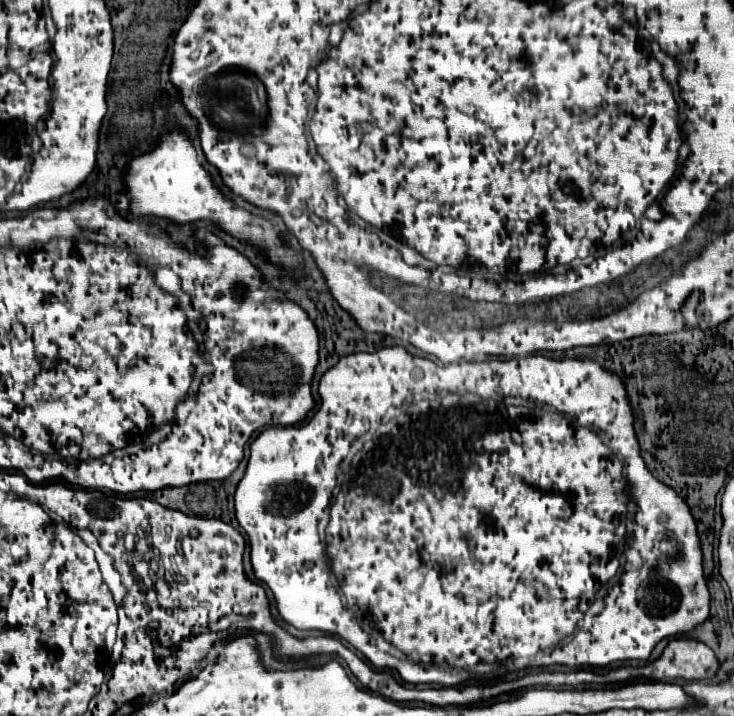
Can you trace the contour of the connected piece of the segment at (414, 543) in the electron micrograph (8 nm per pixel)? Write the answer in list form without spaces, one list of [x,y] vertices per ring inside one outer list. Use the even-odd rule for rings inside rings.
[[[389,346],[389,348],[381,348],[381,350],[379,350],[379,352],[373,352],[373,354],[367,354],[367,352],[359,352],[359,354],[351,354],[351,356],[345,356],[345,358],[341,358],[341,360],[339,360],[339,362],[337,362],[337,366],[333,366],[333,368],[331,368],[331,370],[327,370],[327,372],[325,372],[325,374],[323,374],[323,378],[321,378],[321,386],[319,386],[319,394],[321,394],[321,408],[319,408],[319,410],[317,410],[317,412],[315,412],[315,414],[313,414],[313,418],[311,418],[311,420],[309,420],[309,422],[307,422],[307,424],[303,424],[303,426],[295,426],[295,428],[265,428],[265,430],[263,430],[263,432],[261,432],[261,434],[259,434],[259,436],[257,436],[257,438],[255,438],[255,440],[253,440],[253,444],[251,444],[251,446],[249,446],[249,448],[251,448],[251,456],[249,456],[249,464],[247,464],[247,472],[245,472],[245,476],[243,476],[243,480],[241,480],[241,482],[239,482],[239,486],[237,486],[237,492],[235,492],[235,510],[237,510],[237,520],[239,520],[239,524],[241,524],[241,528],[243,528],[243,530],[245,530],[245,532],[247,532],[247,536],[249,536],[249,542],[251,542],[251,564],[253,564],[253,570],[255,570],[255,576],[257,576],[257,578],[259,578],[259,580],[263,580],[263,582],[265,582],[265,584],[267,584],[267,586],[269,586],[269,588],[271,588],[271,590],[273,590],[273,594],[275,594],[275,600],[277,600],[277,608],[279,608],[279,614],[281,614],[281,616],[283,616],[283,620],[285,620],[285,622],[289,622],[289,624],[293,624],[293,626],[295,626],[295,628],[299,628],[299,630],[319,630],[319,632],[327,632],[327,634],[335,634],[335,636],[339,636],[339,638],[343,638],[343,640],[347,640],[347,642],[349,642],[349,644],[353,644],[353,646],[355,646],[355,648],[357,648],[357,650],[359,650],[359,652],[361,652],[361,654],[363,654],[363,656],[365,656],[365,658],[367,658],[367,660],[369,660],[369,662],[371,662],[371,664],[373,664],[373,666],[375,666],[375,668],[389,668],[389,670],[397,670],[397,672],[399,672],[399,676],[401,676],[401,678],[403,678],[403,680],[405,680],[405,682],[409,682],[409,684],[441,684],[441,686],[457,686],[457,684],[473,684],[473,682],[475,682],[475,680],[487,680],[487,678],[491,678],[491,676],[487,676],[487,674],[493,674],[493,676],[497,676],[497,674],[503,674],[503,672],[507,672],[507,666],[509,666],[509,668],[511,668],[511,664],[513,664],[513,668],[511,668],[511,670],[523,670],[523,668],[527,668],[527,666],[551,666],[551,664],[563,664],[563,666],[569,666],[569,668],[579,668],[579,666],[607,666],[607,664],[611,664],[611,662],[617,662],[617,660],[647,660],[647,658],[649,658],[649,654],[651,654],[651,650],[653,650],[653,648],[655,648],[655,644],[657,644],[657,642],[659,642],[659,640],[663,640],[663,638],[667,638],[667,636],[675,636],[675,634],[679,634],[679,632],[689,632],[689,630],[691,630],[691,628],[695,628],[695,626],[697,626],[697,624],[701,624],[701,622],[703,622],[703,620],[705,620],[705,618],[707,618],[707,616],[709,616],[709,590],[707,590],[707,584],[705,584],[705,580],[703,580],[703,566],[701,566],[701,560],[703,560],[703,556],[701,556],[701,544],[699,544],[699,538],[697,538],[697,528],[695,528],[695,520],[693,520],[693,518],[691,518],[691,512],[689,512],[689,508],[687,508],[687,504],[685,504],[685,502],[683,502],[683,500],[681,500],[681,498],[679,498],[679,496],[677,496],[677,494],[675,494],[675,490],[673,490],[673,488],[669,488],[669,486],[665,486],[665,484],[661,484],[661,482],[659,482],[659,480],[655,480],[655,478],[653,478],[653,476],[651,476],[651,474],[649,474],[649,470],[647,470],[647,468],[645,468],[645,463],[644,463],[644,460],[643,460],[643,458],[641,458],[641,454],[640,454],[640,448],[639,448],[639,444],[638,444],[638,441],[637,441],[637,440],[635,440],[635,432],[633,432],[633,414],[631,414],[631,408],[629,408],[629,400],[627,400],[627,394],[625,394],[625,386],[623,386],[623,382],[621,382],[621,380],[619,380],[619,378],[617,378],[617,376],[615,376],[615,374],[611,374],[611,372],[607,372],[607,370],[603,370],[603,368],[601,368],[601,366],[599,366],[599,364],[595,364],[595,362],[589,362],[589,360],[551,360],[551,358],[545,358],[545,356],[531,356],[531,358],[521,358],[521,360],[517,360],[517,358],[513,358],[513,360],[489,360],[489,362],[469,362],[469,364],[457,364],[457,366],[453,366],[453,368],[451,368],[451,366],[441,366],[441,364],[435,364],[435,362],[431,362],[431,360],[427,360],[427,358],[417,358],[417,356],[411,356],[411,354],[409,354],[409,352],[407,352],[407,350],[403,350],[403,348],[401,348],[401,346]],[[479,388],[489,388],[489,390],[495,390],[495,392],[497,392],[497,394],[498,394],[498,395],[499,395],[499,396],[500,396],[500,395],[501,395],[501,396],[503,396],[503,397],[506,397],[506,396],[511,396],[511,397],[513,397],[513,398],[525,398],[525,400],[527,400],[527,402],[528,402],[528,408],[525,408],[525,406],[523,406],[523,404],[507,404],[507,402],[497,402],[497,400],[493,400],[493,398],[481,398],[481,396],[477,396],[477,394],[467,394],[467,396],[465,396],[465,394],[466,394],[466,393],[467,393],[467,390],[479,390]],[[373,422],[377,422],[377,426],[375,426],[375,434],[373,434],[373,436],[367,436],[367,440],[365,440],[365,442],[363,442],[363,440],[361,440],[361,444],[359,444],[359,442],[357,442],[357,446],[355,446],[355,450],[353,450],[353,454],[351,454],[351,468],[353,468],[353,464],[355,464],[355,466],[357,466],[357,470],[355,470],[355,476],[353,476],[353,478],[351,478],[351,476],[349,476],[349,478],[339,478],[339,472],[341,472],[341,458],[345,458],[345,454],[349,454],[349,446],[353,446],[353,442],[355,442],[355,440],[357,440],[357,438],[359,438],[359,436],[361,436],[361,434],[365,434],[365,430],[369,430],[369,426],[371,426],[371,424],[373,424]],[[585,424],[593,424],[593,428],[595,428],[595,430],[597,430],[597,432],[599,432],[599,434],[603,434],[603,438],[605,438],[605,446],[603,446],[603,442],[601,442],[601,440],[599,440],[599,436],[597,436],[597,434],[595,434],[595,430],[591,430],[591,428],[589,428],[589,426],[585,426]],[[607,446],[609,446],[609,448],[611,448],[611,450],[613,450],[613,452],[619,452],[619,455],[620,455],[620,454],[621,454],[621,458],[622,458],[622,460],[623,460],[623,462],[621,462],[621,460],[617,460],[617,458],[613,458],[613,454],[611,454],[611,450],[609,450],[609,448],[607,448]],[[331,500],[333,500],[333,504],[329,504],[329,510],[331,510],[331,522],[329,522],[329,528],[327,528],[327,542],[324,542],[324,541],[321,541],[321,539],[320,539],[320,538],[319,538],[319,536],[318,536],[318,533],[317,533],[317,530],[318,530],[318,524],[319,524],[319,522],[320,522],[320,518],[321,518],[321,508],[322,508],[322,507],[321,507],[321,506],[322,506],[322,505],[324,505],[324,508],[325,508],[325,509],[327,509],[327,505],[328,505],[328,504],[327,504],[327,503],[328,503],[328,502],[331,502]],[[625,510],[627,510],[627,512],[626,512],[626,515],[625,515],[625,516],[626,516],[626,518],[627,518],[627,520],[628,520],[628,521],[629,521],[629,522],[631,522],[631,523],[626,523],[626,526],[627,526],[627,528],[625,528],[625,522],[623,522],[623,520],[621,520],[621,522],[615,522],[615,518],[619,518],[619,516],[623,516],[623,514],[625,514]],[[661,514],[663,514],[663,516],[665,516],[665,520],[659,520],[659,516],[661,516]],[[675,540],[677,540],[677,544],[679,544],[679,548],[681,548],[681,556],[677,556],[677,558],[675,558],[675,556],[673,556],[673,554],[671,554],[671,546],[675,546]],[[623,550],[625,550],[625,558],[629,558],[629,552],[631,552],[631,554],[633,554],[633,558],[631,558],[631,560],[629,560],[629,566],[625,566],[625,574],[621,574],[621,578],[617,578],[617,580],[615,580],[615,584],[613,584],[613,576],[619,576],[619,574],[617,574],[617,572],[619,572],[619,554],[623,554]],[[665,556],[667,556],[667,558],[669,558],[669,566],[667,566],[667,568],[663,568],[663,566],[661,566],[661,560],[665,560]],[[601,588],[602,588],[602,589],[603,589],[603,590],[604,590],[604,591],[605,591],[605,593],[606,593],[606,594],[605,594],[605,597],[604,597],[604,599],[603,599],[603,600],[600,600],[600,599],[598,599],[598,594],[597,594],[597,592],[599,592],[599,590],[601,590]]]

